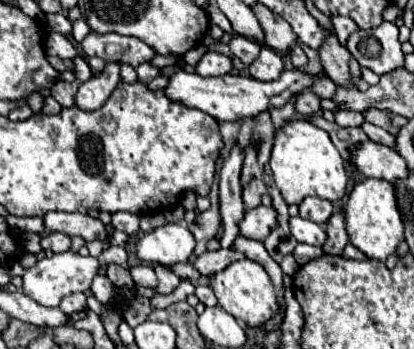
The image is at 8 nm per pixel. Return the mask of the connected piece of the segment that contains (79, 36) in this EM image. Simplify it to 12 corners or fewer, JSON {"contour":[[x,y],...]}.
{"contour":[[85,19],[73,23],[73,39],[81,43],[91,33]]}

